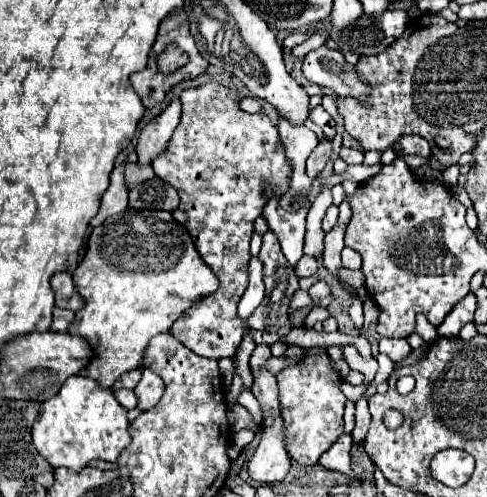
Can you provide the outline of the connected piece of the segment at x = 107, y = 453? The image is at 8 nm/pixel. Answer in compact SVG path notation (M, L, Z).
M72 375L62 389L42 403L40 415L32 425L32 443L52 467L68 467L80 471L92 459L116 461L120 451L130 445L128 409L124 409L112 389L104 389L94 379Z

